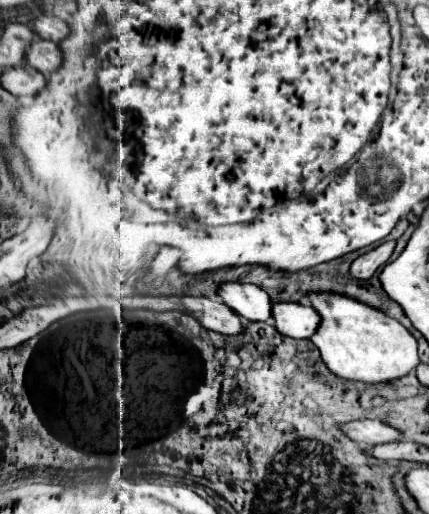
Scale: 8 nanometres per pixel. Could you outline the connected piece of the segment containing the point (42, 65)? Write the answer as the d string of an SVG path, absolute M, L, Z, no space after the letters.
M36 39L26 49L26 63L40 73L50 73L52 69L58 69L62 63L62 53L54 41Z

